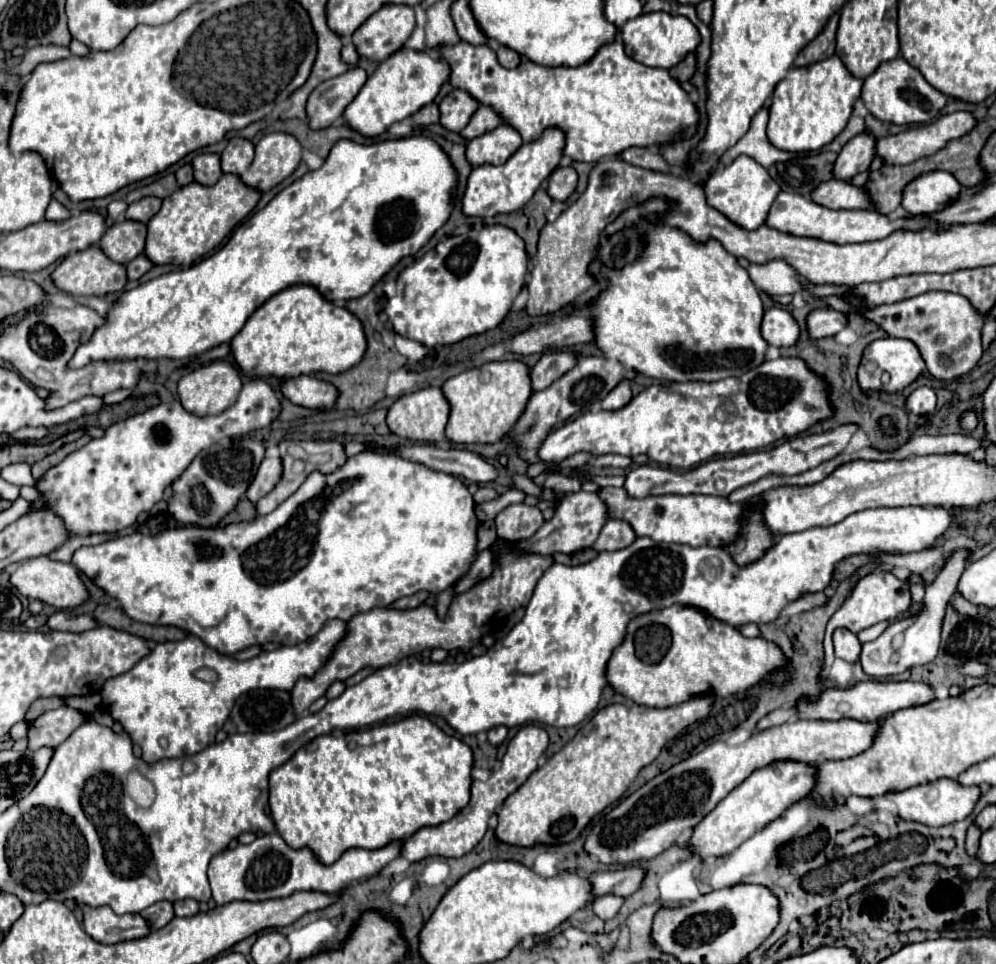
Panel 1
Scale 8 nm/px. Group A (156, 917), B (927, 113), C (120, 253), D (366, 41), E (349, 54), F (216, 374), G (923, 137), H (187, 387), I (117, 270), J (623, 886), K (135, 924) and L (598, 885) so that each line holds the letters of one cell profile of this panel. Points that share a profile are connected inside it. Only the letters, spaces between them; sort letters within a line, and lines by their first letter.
A
B
C
D
E
F H
G
I
J L
K

